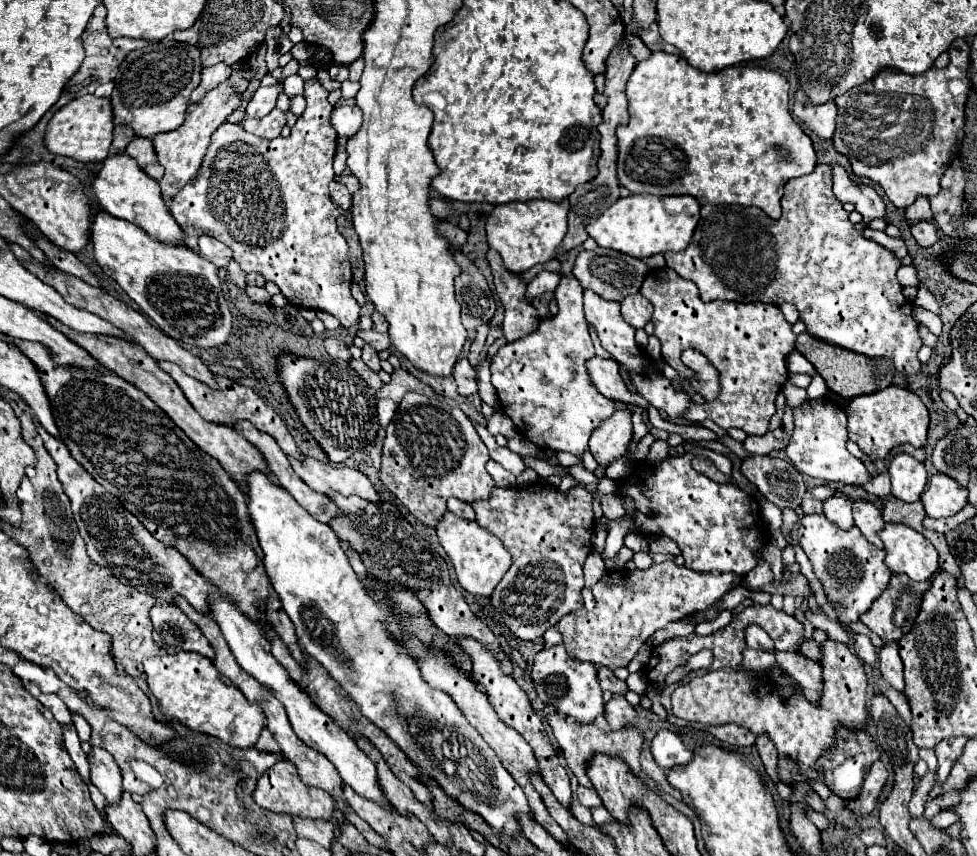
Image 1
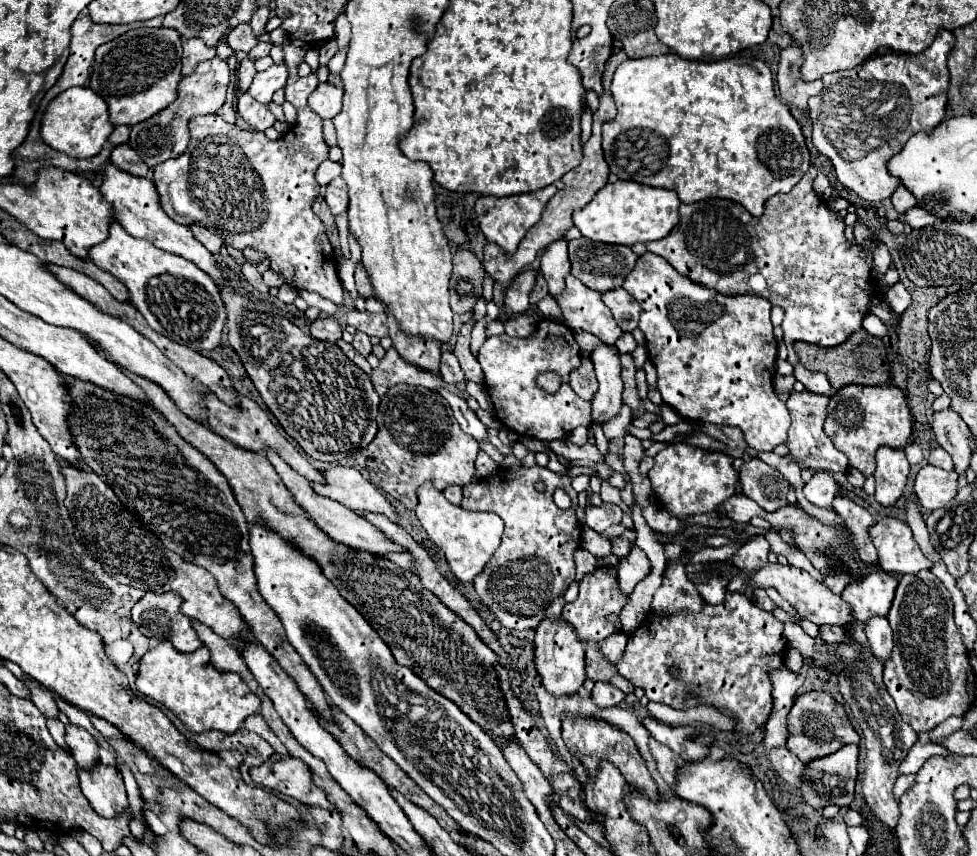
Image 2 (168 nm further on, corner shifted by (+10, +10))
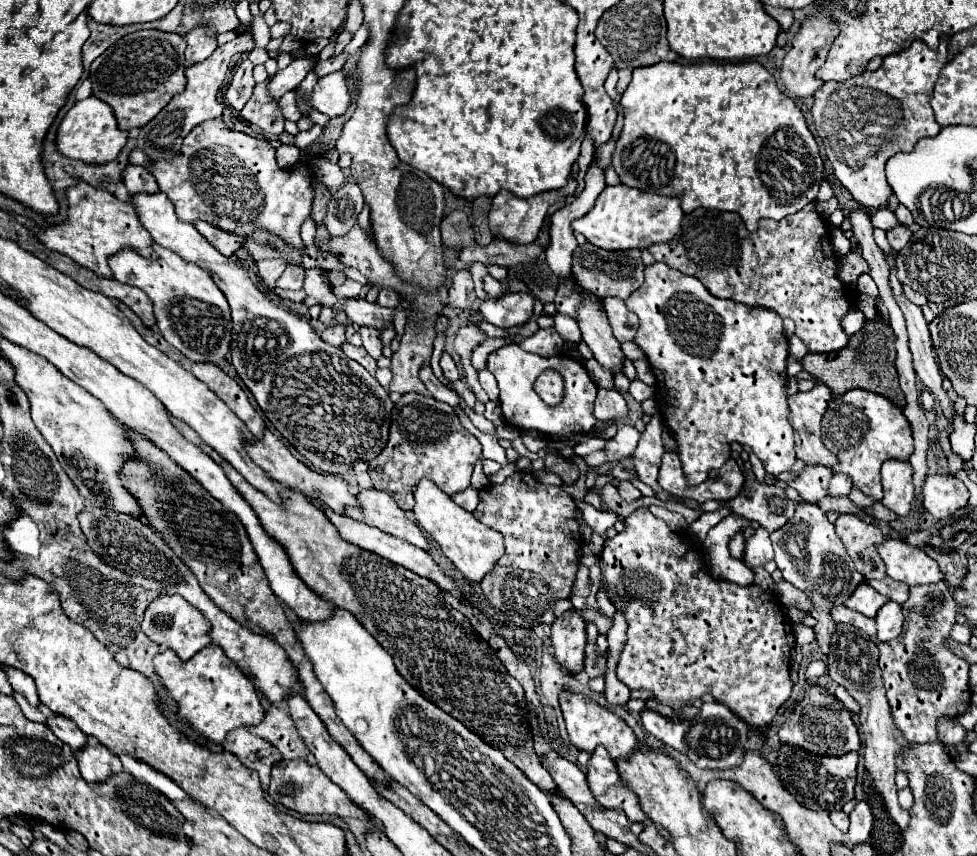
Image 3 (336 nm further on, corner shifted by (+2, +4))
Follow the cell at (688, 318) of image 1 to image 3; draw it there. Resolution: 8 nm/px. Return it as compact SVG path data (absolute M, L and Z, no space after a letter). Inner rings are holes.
M662 262L646 268L642 288L632 292L626 306L640 318L634 344L644 352L656 376L654 400L658 402L666 428L678 442L678 456L686 480L690 484L702 484L710 470L724 466L730 456L730 442L748 444L772 476L790 470L796 454L786 404L788 338L784 336L782 318L766 308L750 308L734 300L714 298L698 278L686 276Z

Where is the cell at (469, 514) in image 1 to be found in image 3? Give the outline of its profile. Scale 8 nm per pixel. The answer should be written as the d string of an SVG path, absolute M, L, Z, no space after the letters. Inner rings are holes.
M468 486L466 490L456 492L456 494L452 496L452 500L454 500L458 506L462 506L464 510L474 512L476 506L478 506L478 490L476 490L474 486Z

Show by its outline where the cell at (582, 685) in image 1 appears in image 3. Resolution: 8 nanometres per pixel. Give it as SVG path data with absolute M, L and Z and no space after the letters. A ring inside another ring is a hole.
M576 610L564 612L560 618L556 618L550 640L554 646L554 656L562 668L568 668L572 674L584 668L586 622Z

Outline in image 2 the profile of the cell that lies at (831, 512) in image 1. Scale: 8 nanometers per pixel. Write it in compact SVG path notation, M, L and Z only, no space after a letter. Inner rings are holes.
M814 472L812 480L804 486L804 496L820 508L832 510L832 502L836 498L838 492L838 484L832 478L830 472Z

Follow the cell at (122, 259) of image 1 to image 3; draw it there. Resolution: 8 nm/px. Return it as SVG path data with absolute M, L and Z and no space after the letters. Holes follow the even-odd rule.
M154 244L158 258L144 258L138 252L124 248L114 254L108 262L114 278L122 284L136 286L148 294L154 304L154 316L158 320L158 330L168 344L178 348L186 358L194 362L216 364L226 356L232 336L230 306L214 284L214 280L200 266L182 260L176 252Z

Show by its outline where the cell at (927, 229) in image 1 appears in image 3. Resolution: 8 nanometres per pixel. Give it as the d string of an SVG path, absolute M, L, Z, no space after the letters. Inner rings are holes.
M896 226L896 228L890 228L886 234L888 234L888 242L890 242L892 250L898 252L900 248L904 248L904 244L908 244L908 240L912 236L912 230L904 228L904 226Z

